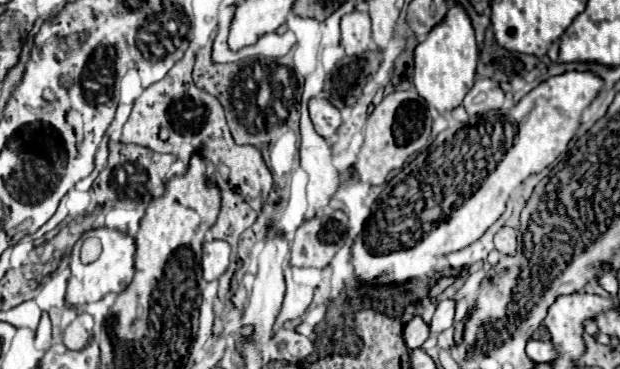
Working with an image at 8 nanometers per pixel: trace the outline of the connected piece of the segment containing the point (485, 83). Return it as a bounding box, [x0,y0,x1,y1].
[463,77,505,115]

